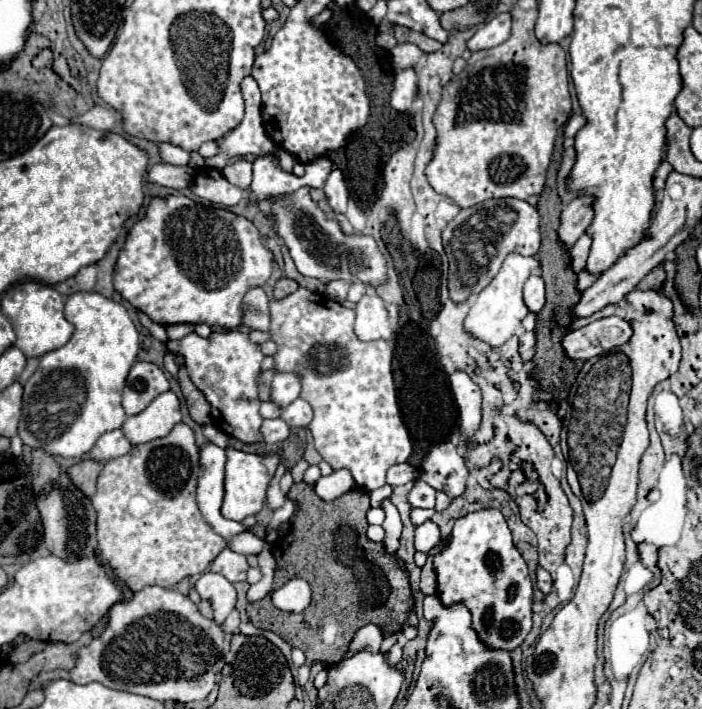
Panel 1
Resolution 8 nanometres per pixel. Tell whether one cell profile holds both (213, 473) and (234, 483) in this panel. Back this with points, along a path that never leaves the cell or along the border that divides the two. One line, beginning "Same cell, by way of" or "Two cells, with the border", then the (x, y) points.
Two cells, with the border (226, 450), (226, 463), (224, 468), (225, 496), (221, 507), (221, 513), (227, 519), (232, 519), (233, 521), (241, 522)

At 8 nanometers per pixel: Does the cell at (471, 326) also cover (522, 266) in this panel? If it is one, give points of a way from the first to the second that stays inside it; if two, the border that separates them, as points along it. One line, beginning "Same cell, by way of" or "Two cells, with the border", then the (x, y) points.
Same cell, by way of (500, 297)

